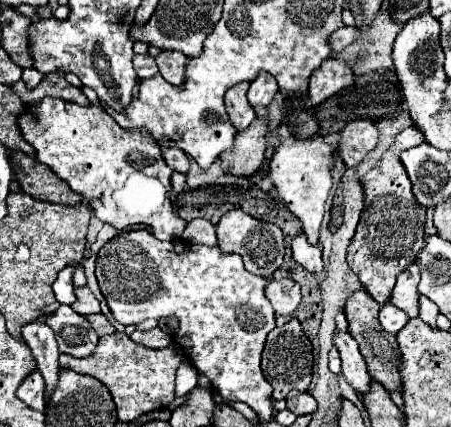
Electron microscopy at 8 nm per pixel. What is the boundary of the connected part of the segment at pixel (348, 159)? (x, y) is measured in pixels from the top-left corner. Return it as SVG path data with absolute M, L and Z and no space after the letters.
M369 120L347 122L345 128L341 130L337 154L341 156L347 168L353 168L367 156L367 152L375 148L375 144L377 144L377 128L373 122Z

